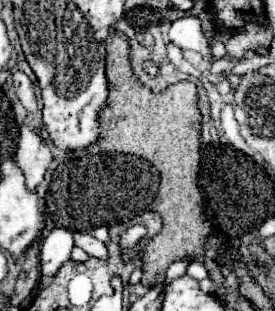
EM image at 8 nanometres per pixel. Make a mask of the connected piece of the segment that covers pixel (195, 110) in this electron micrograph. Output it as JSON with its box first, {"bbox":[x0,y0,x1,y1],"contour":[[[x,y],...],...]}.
{"bbox":[45,31,211,287],"contour":[[[113,31],[107,37],[107,77],[111,83],[111,95],[103,115],[99,115],[101,135],[91,147],[69,151],[63,161],[63,169],[53,173],[53,181],[45,195],[47,221],[51,227],[65,227],[69,231],[89,231],[99,225],[127,223],[141,211],[157,211],[163,217],[163,231],[147,241],[143,249],[143,283],[153,287],[163,283],[165,271],[173,261],[203,259],[205,239],[211,233],[211,223],[201,211],[203,195],[197,185],[201,165],[201,113],[199,95],[193,81],[181,81],[167,87],[163,93],[147,89],[133,73],[129,59],[129,39],[121,31]]]}

